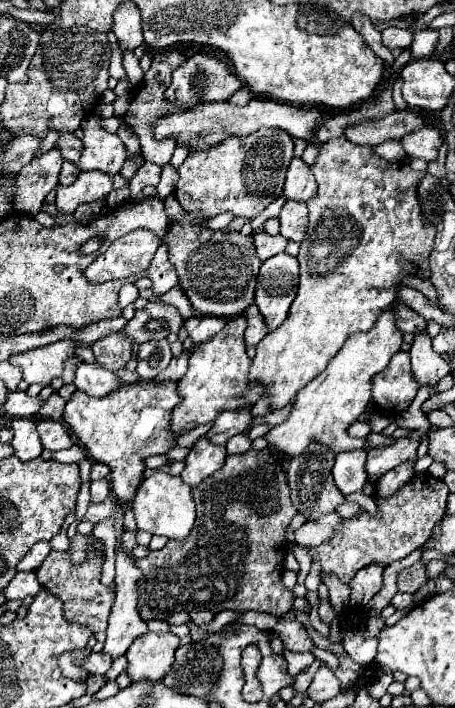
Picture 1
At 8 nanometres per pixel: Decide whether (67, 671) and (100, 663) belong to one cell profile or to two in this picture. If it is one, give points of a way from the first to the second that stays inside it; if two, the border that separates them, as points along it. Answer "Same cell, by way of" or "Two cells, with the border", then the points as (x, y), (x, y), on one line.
Two cells, with the border (81, 664), (81, 666), (84, 667), (87, 670), (87, 672), (89, 672), (89, 675)

